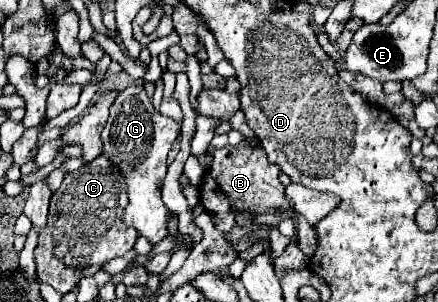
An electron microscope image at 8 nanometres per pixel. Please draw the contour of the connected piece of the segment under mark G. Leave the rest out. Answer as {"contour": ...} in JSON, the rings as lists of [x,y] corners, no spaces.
{"contour":[[[141,85],[127,87],[111,105],[109,121],[103,127],[103,155],[111,157],[115,165],[119,165],[121,173],[127,177],[129,185],[129,205],[125,209],[125,223],[137,229],[139,235],[147,237],[151,243],[159,243],[159,235],[167,235],[167,215],[169,209],[161,201],[159,181],[167,173],[167,153],[173,147],[181,131],[181,123],[173,121],[171,117],[161,115],[147,97]]]}

